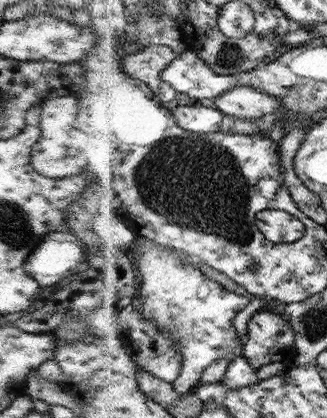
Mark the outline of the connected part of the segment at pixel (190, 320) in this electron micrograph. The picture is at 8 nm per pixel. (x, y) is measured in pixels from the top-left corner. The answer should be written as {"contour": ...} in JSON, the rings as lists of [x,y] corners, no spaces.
{"contour":[[[145,235],[124,236],[140,274],[139,288],[142,288],[139,289],[138,299],[145,302],[145,315],[163,327],[170,327],[173,339],[183,352],[183,369],[175,382],[176,391],[183,396],[192,394],[196,386],[200,386],[210,365],[243,356],[248,336],[241,336],[234,322],[250,306],[253,298],[230,292],[192,263],[184,264],[182,261],[181,264],[177,248],[160,244]]]}

